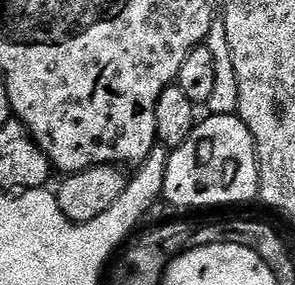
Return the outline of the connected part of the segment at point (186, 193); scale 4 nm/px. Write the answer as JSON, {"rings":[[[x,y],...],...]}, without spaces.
{"rings":[[[239,114],[235,115],[208,115],[197,122],[196,128],[182,141],[182,145],[171,148],[166,165],[166,183],[164,185],[163,202],[169,203],[172,207],[224,207],[227,203],[248,203],[251,199],[255,200],[260,193],[260,166],[256,156],[256,142],[250,133],[248,126],[240,120]]]}

